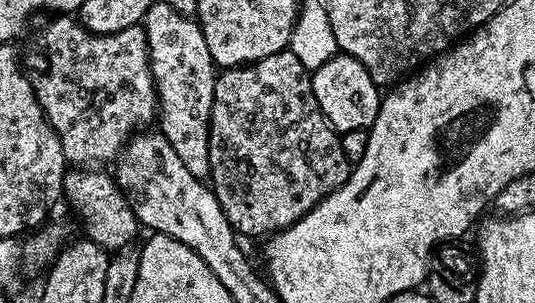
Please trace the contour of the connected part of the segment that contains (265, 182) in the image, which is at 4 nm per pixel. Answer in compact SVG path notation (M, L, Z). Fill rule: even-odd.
M291 49L243 67L221 70L214 85L214 105L210 113L210 169L208 179L226 221L237 236L267 237L294 225L314 205L334 193L348 179L350 164L342 153L340 135L326 121L314 97L312 76L294 57Z

